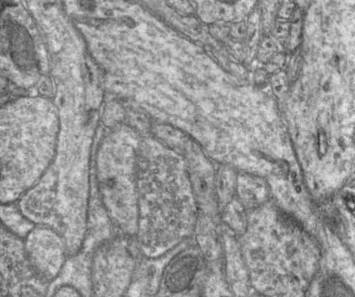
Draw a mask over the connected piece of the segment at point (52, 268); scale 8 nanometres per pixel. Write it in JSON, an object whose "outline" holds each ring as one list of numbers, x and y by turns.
{"outline":[[36,225,24,238,24,243,35,270,47,281,55,278,68,256,62,237,49,227]]}

